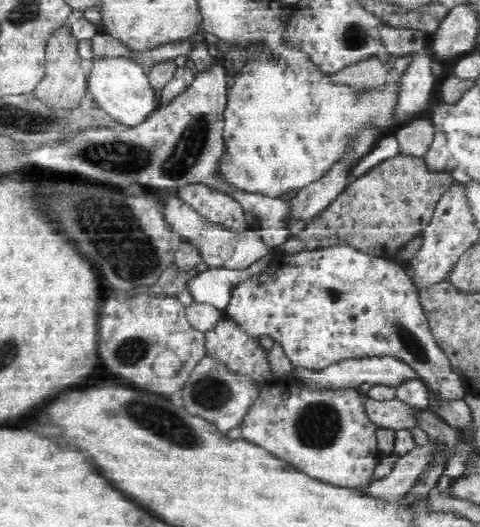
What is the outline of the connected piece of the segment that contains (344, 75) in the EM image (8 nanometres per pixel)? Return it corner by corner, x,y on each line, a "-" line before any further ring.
374,55
364,61
358,61
337,73
330,74
330,81
334,85
348,85
361,93
366,89
381,87
390,79
389,72
394,68
392,62
380,60

